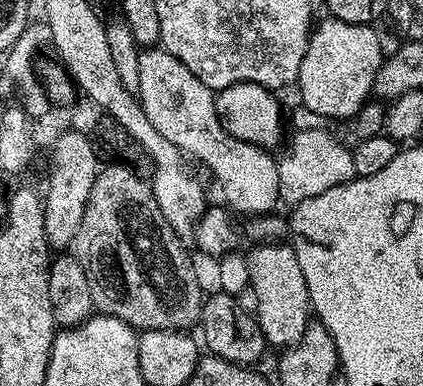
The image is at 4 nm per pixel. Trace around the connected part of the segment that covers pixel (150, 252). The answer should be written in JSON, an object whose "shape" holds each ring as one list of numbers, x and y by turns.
{"shape":[[113,164,114,166,103,165,95,176,95,183,92,184,91,194,88,196,87,206,84,208,83,220,80,223,80,230,75,236,72,245,72,253,77,258,80,268,84,268,84,276,88,276,88,288,92,292,94,310,99,314,107,314,116,320,122,320,124,324,133,326,135,331,144,330,181,330,189,331,190,325,197,323,202,317,202,304,204,293,198,287,198,278,194,275,194,266,190,263,190,258,186,255,186,250,182,247,183,239,172,229,168,220,164,218,164,213,160,210,160,205,154,198,151,183,145,178,136,176,136,172,125,164]]}

